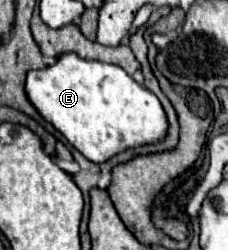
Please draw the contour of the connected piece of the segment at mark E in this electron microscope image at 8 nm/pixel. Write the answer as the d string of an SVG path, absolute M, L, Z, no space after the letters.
M75 52L59 54L55 64L43 70L31 70L25 92L37 112L91 162L105 162L127 148L153 144L167 130L165 112L155 94L137 84L123 68L85 60Z

